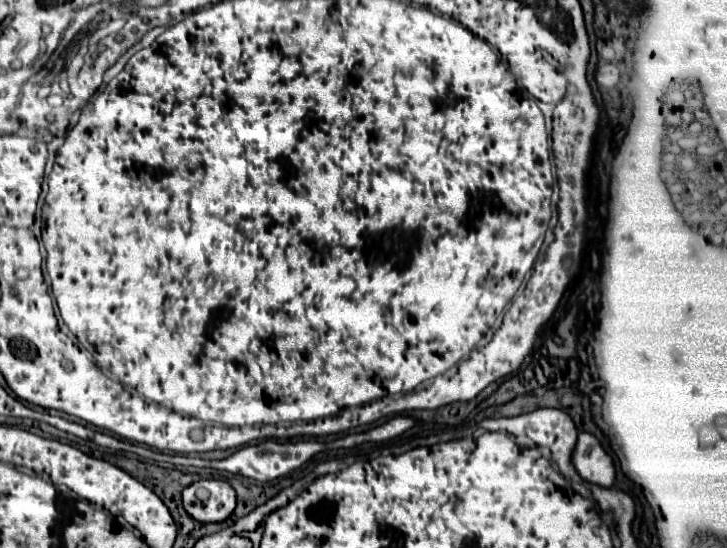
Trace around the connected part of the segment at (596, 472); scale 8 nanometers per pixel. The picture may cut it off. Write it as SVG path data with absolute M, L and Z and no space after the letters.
M581 432L571 456L571 464L579 472L579 476L603 488L611 488L615 480L615 468L611 456L603 450L597 438L589 432Z

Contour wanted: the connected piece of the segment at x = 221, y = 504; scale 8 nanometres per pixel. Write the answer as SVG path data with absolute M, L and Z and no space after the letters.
M201 480L183 490L185 512L199 522L223 522L235 510L235 490L223 480Z

